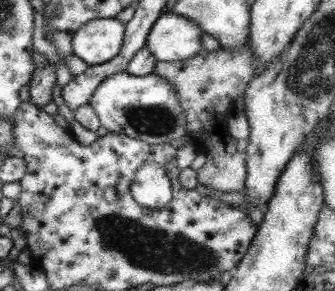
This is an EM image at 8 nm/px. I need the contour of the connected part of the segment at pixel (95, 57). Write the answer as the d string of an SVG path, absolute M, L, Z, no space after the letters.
M95 18L78 27L72 34L72 53L80 58L87 66L94 66L109 62L118 55L123 42L124 25L115 18Z

